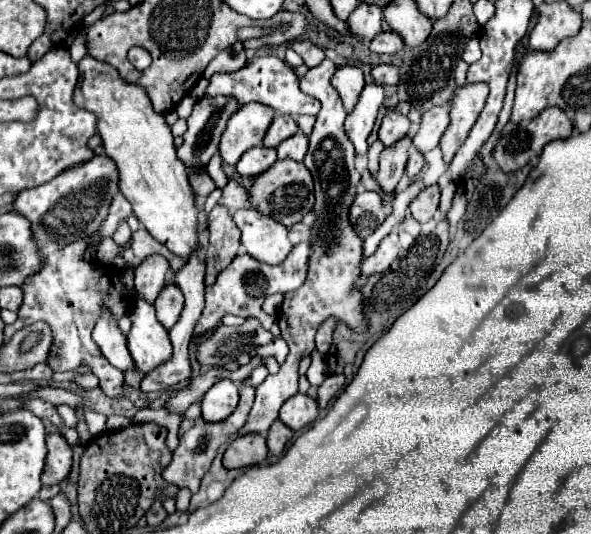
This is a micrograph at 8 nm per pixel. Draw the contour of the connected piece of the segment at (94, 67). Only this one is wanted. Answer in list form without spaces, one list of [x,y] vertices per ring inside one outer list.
[[[86,55],[78,63],[78,69],[80,69],[80,81],[74,91],[74,105],[96,115],[96,131],[102,137],[106,155],[116,161],[116,167],[120,171],[118,187],[120,187],[122,195],[132,203],[134,215],[160,243],[164,243],[178,257],[188,255],[188,251],[192,251],[192,247],[198,249],[198,245],[200,245],[198,243],[198,209],[196,209],[196,203],[192,203],[194,191],[188,183],[184,163],[180,163],[180,159],[176,159],[174,137],[170,133],[170,127],[168,127],[164,115],[160,115],[152,109],[152,103],[150,103],[144,87],[126,85],[120,79],[120,73],[114,67],[108,67],[108,63],[100,63],[100,61],[92,59],[90,55]]]

